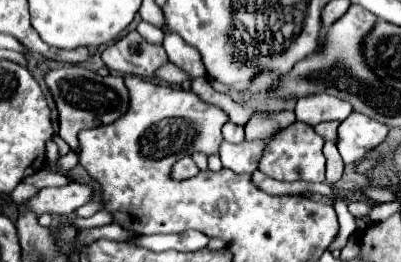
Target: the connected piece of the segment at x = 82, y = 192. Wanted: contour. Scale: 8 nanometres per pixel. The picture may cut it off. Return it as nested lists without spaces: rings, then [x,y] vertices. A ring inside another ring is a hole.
[[[72,182],[72,184],[62,186],[62,188],[40,190],[38,196],[34,196],[26,206],[28,206],[28,210],[32,210],[38,216],[42,216],[44,212],[70,216],[80,206],[88,204],[92,200],[92,196],[94,196],[94,190],[92,190],[90,184]]]

